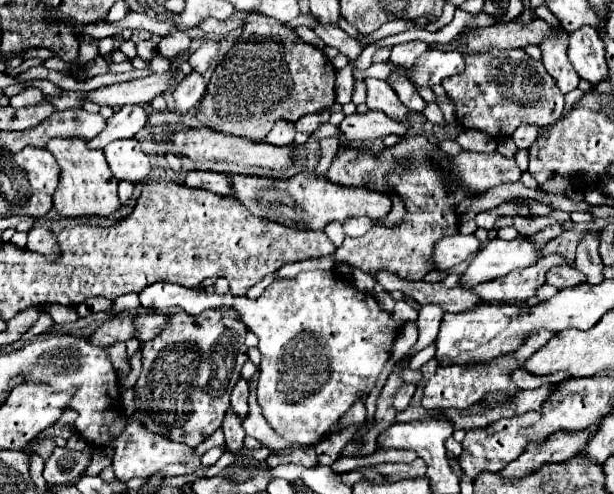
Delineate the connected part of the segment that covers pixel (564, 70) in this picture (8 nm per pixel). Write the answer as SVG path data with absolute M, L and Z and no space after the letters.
M555 27L553 31L555 31L555 35L545 37L545 41L541 45L543 65L549 71L549 75L553 77L553 81L557 83L557 87L561 89L561 93L569 93L569 91L577 89L577 85L579 85L579 77L577 77L573 65L569 65L569 61L567 61L569 33L563 27Z

